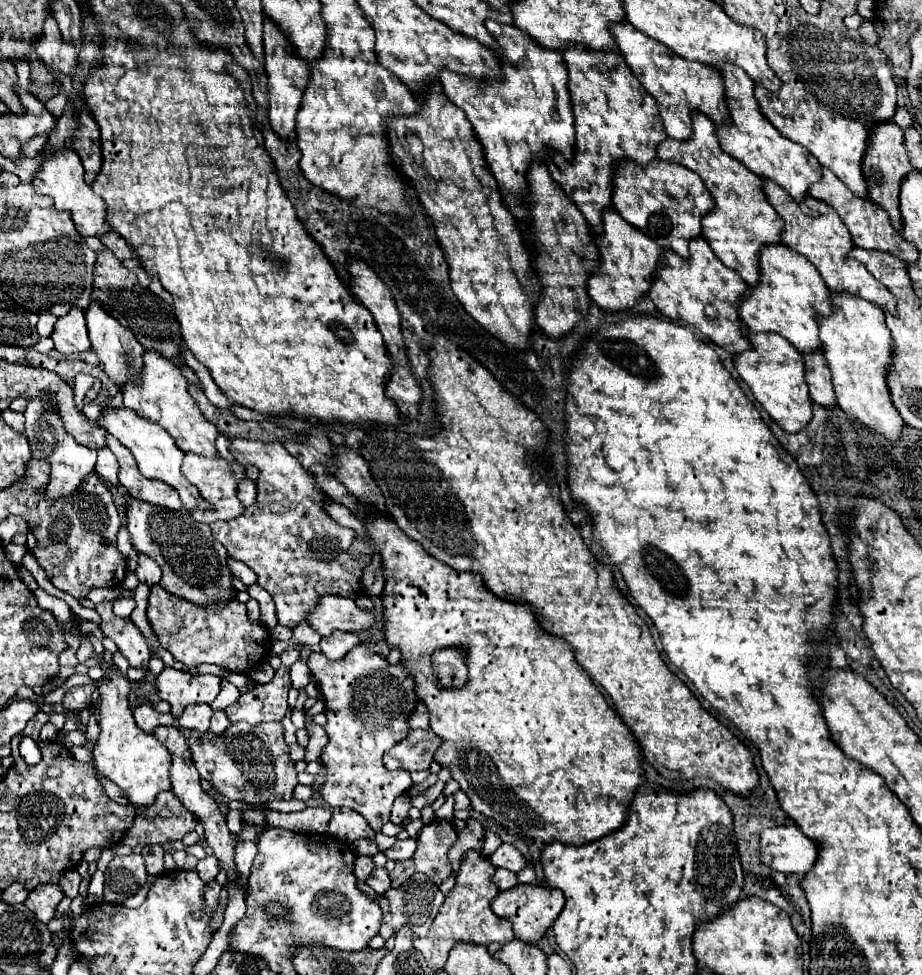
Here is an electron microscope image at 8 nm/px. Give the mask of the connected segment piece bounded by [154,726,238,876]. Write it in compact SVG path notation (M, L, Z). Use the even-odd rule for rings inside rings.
M160 726L156 728L154 736L168 748L170 756L172 756L172 766L170 766L170 780L172 780L172 792L180 798L180 802L184 804L184 808L188 808L188 812L192 812L196 816L196 820L204 826L204 834L206 834L206 840L208 840L208 846L214 850L214 856L222 862L222 866L226 868L228 876L234 876L234 846L236 846L236 836L232 832L228 832L226 828L226 818L224 814L218 810L218 804L214 802L212 796L208 796L202 786L200 786L200 774L196 772L194 764L192 764L192 758L190 758L190 750L188 750L188 744L182 736L182 732L174 726L166 728L166 726Z

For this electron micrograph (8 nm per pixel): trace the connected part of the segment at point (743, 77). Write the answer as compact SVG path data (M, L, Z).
M726 64L720 70L724 84L726 84L726 102L730 110L732 124L718 124L716 136L720 140L720 148L728 152L732 158L742 162L750 172L754 172L760 178L768 178L776 182L780 188L784 188L798 204L804 204L808 198L810 184L818 182L822 178L822 164L818 160L810 160L810 154L804 146L784 138L776 128L762 116L760 106L754 98L754 82L746 72L740 68Z

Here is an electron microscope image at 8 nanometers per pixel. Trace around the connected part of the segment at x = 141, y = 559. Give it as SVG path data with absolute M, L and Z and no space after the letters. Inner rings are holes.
M138 556L138 568L136 568L136 572L134 572L136 576L138 576L138 580L142 582L142 584L146 584L146 586L156 586L158 582L160 582L160 566L152 560L152 558L148 558L148 556Z

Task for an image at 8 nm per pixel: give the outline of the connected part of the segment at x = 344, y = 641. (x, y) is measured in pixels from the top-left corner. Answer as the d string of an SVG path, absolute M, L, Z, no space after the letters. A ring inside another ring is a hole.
M332 632L320 640L320 648L330 660L340 660L344 652L352 650L354 646L358 646L358 634L352 632Z

